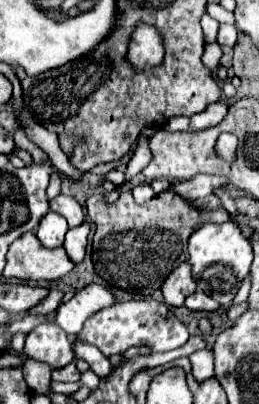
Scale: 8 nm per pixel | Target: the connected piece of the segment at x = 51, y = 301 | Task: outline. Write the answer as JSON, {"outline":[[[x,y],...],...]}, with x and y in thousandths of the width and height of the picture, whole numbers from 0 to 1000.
{"outline":[[[201,713],[201,718],[193,718],[193,728],[185,728],[162,748],[147,748],[131,762],[116,762],[116,767],[108,767],[108,777],[185,777],[185,772],[216,767],[216,762],[232,757],[239,733],[247,733],[247,723],[232,723],[232,718],[216,718],[216,713]]]}

